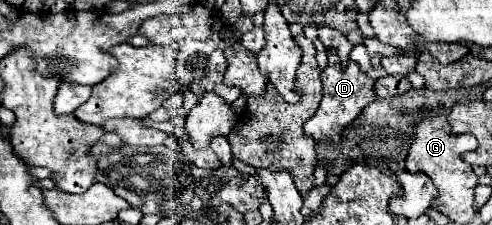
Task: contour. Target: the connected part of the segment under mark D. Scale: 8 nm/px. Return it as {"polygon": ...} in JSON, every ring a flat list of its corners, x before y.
{"polygon":[[328,52,328,68,322,72,322,84,324,84,324,96,322,102,316,110,316,114,304,124,306,134,310,134,314,140,324,140,324,138,332,138,336,140,340,136,340,132,344,130,344,126,348,126,366,104,370,104,376,96,374,96,374,78,368,78,360,64,356,62,348,62,346,68,342,68,342,64,338,64,338,56,334,56,334,52]]}

